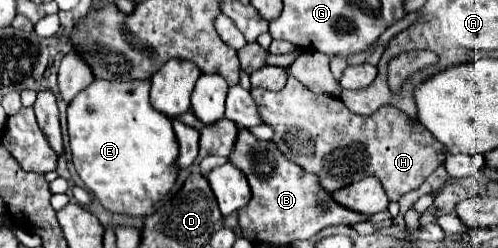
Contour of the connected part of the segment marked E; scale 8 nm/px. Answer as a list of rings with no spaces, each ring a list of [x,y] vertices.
[[[95,79],[85,91],[81,91],[67,109],[69,139],[73,165],[85,183],[85,187],[101,201],[101,205],[115,213],[127,215],[149,215],[153,205],[167,195],[173,187],[177,173],[173,171],[173,161],[177,159],[177,141],[173,137],[171,119],[157,113],[149,105],[149,81],[103,81]]]

